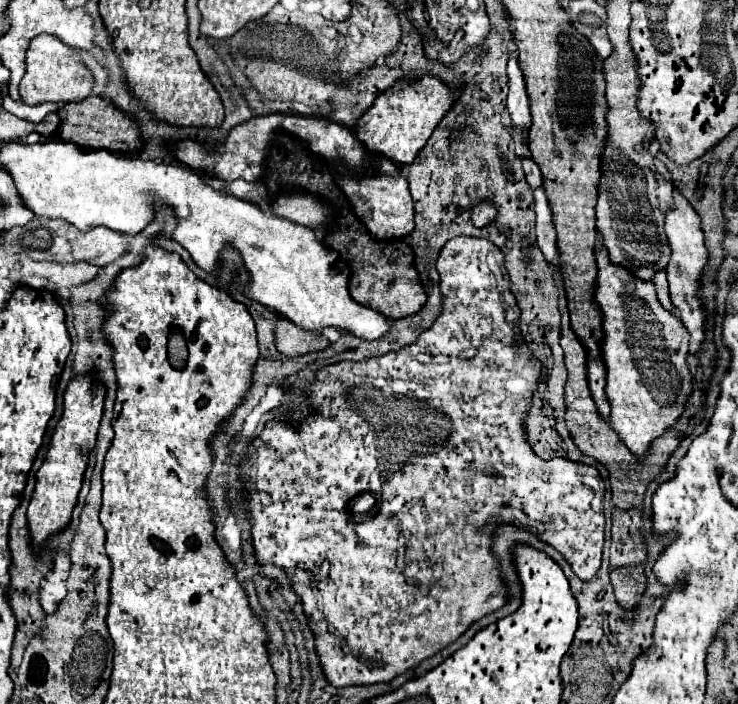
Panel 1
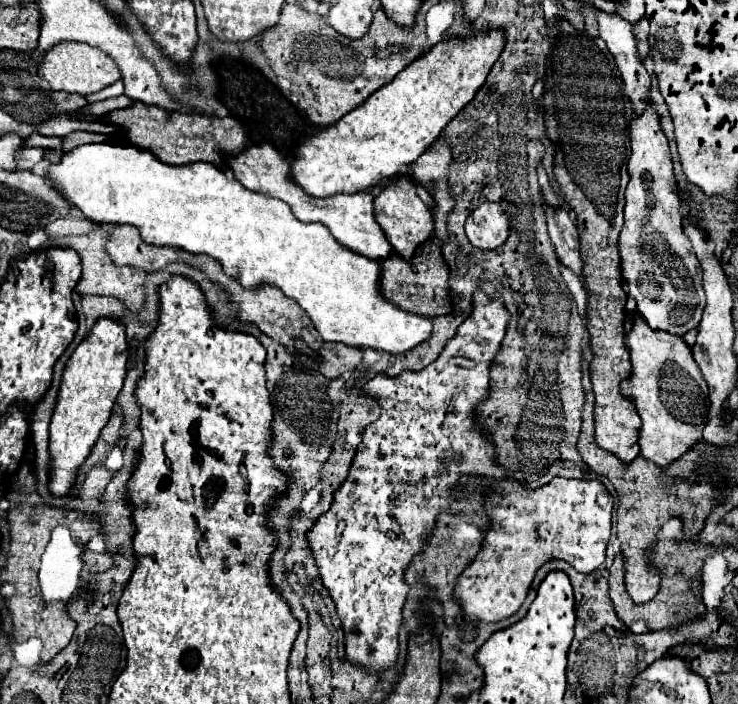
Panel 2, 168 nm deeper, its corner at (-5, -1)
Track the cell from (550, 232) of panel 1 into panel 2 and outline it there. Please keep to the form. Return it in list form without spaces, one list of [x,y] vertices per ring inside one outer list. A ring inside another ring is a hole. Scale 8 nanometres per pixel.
[[[559,261],[559,269],[561,269],[561,277],[563,277],[563,281],[565,281],[565,285],[567,285],[567,289],[569,289],[569,293],[573,295],[573,299],[577,301],[577,307],[579,307],[579,313],[581,313],[581,317],[585,319],[585,305],[587,305],[587,291],[585,291],[585,285],[583,285],[583,281],[569,269],[569,267],[565,267],[561,261]]]

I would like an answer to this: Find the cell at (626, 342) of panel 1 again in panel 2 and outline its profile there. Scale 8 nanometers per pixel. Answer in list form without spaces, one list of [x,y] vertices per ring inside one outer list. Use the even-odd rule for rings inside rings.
[[[627,313],[625,343],[631,355],[631,375],[621,385],[621,395],[635,403],[641,417],[639,447],[641,457],[659,467],[681,457],[691,445],[699,443],[701,431],[707,425],[709,395],[707,383],[701,379],[699,367],[693,361],[691,349],[677,335],[655,331],[639,313]]]

